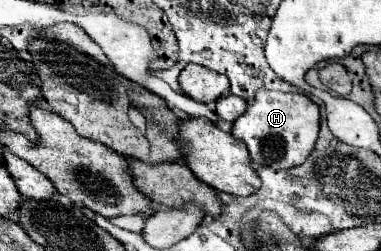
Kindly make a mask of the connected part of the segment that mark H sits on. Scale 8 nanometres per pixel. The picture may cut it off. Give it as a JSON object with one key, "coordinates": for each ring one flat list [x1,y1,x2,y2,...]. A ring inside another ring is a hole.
{"coordinates":[[258,90,246,112,234,120,232,134,246,142,254,164,270,168,292,168,306,162,316,144,318,126,318,106,308,96]]}

